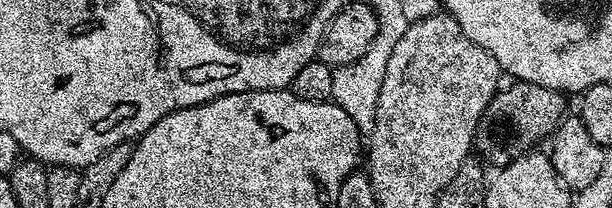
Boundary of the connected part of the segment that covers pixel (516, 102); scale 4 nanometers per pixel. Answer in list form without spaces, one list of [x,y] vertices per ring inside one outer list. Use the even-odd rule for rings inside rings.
[[[513,81],[510,84],[506,91],[505,88],[498,90],[493,100],[485,106],[475,140],[476,150],[490,164],[493,162],[494,168],[497,169],[508,165],[515,158],[518,149],[532,148],[540,144],[537,143],[540,139],[548,140],[567,114],[566,96],[562,92],[543,89],[543,85],[531,85],[520,81]]]

